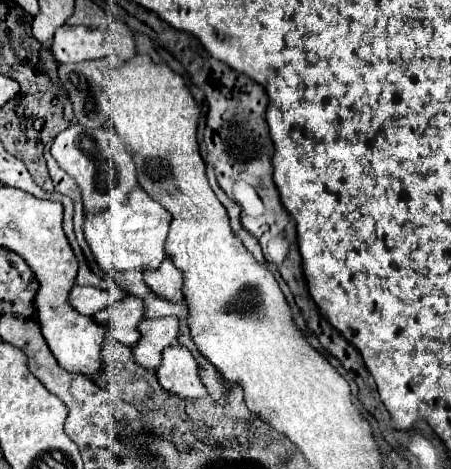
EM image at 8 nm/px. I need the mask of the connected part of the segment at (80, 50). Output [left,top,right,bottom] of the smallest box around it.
[51,26,105,62]

